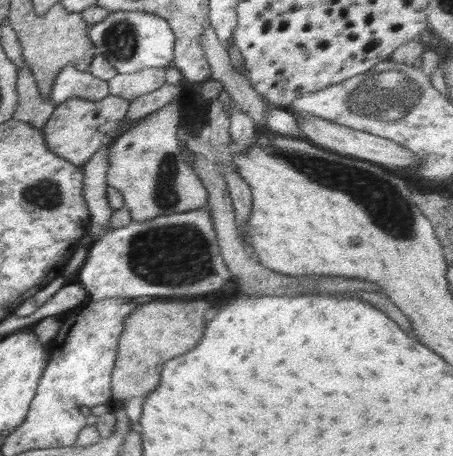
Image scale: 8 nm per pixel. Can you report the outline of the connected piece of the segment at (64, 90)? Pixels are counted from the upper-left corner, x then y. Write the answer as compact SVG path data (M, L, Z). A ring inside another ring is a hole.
M67 65L55 77L49 100L57 106L69 98L97 102L109 95L108 81L93 76L89 71L80 71Z

